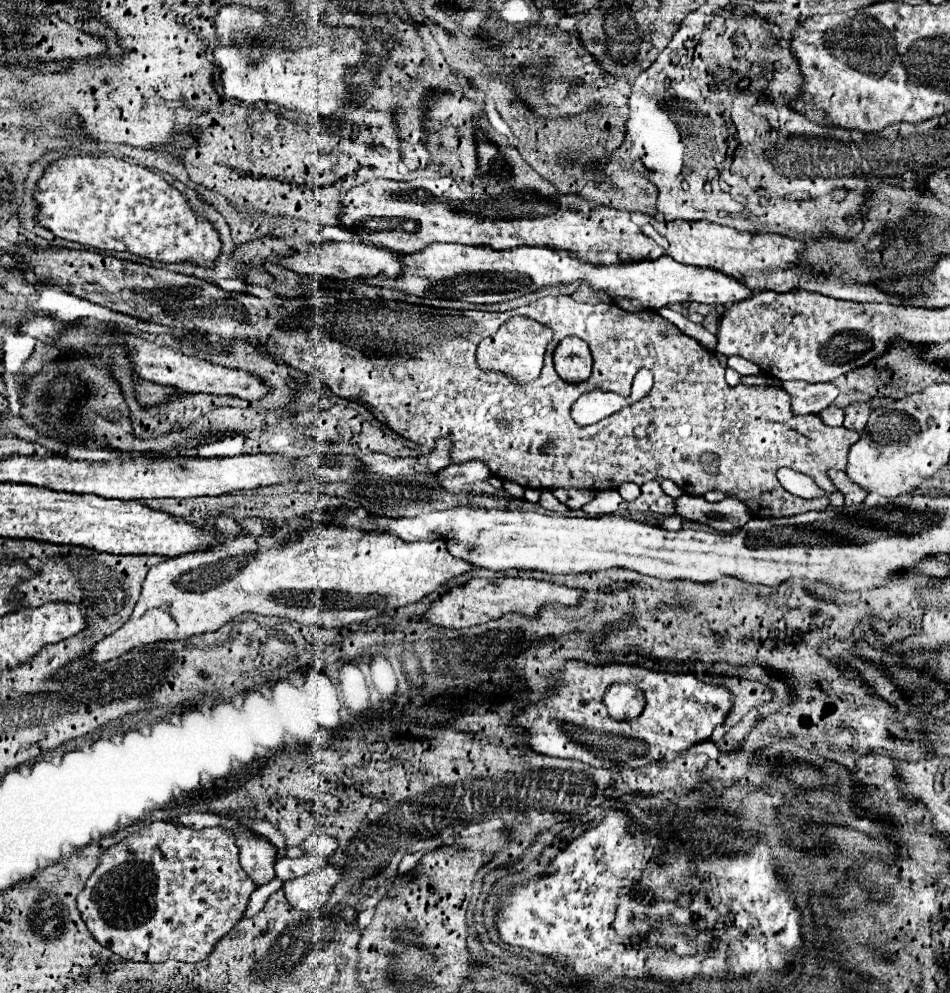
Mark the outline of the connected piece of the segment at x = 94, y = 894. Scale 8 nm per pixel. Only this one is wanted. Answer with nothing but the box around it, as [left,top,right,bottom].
[78,822,256,962]

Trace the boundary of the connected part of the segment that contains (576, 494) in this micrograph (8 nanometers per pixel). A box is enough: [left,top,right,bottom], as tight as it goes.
[550,488,596,510]

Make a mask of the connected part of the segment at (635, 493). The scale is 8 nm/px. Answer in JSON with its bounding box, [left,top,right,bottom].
[618,484,640,502]

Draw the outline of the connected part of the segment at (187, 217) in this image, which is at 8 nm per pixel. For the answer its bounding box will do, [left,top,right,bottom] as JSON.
[34,156,222,268]

